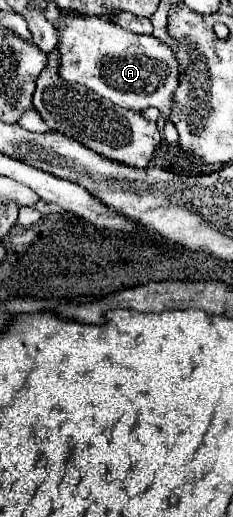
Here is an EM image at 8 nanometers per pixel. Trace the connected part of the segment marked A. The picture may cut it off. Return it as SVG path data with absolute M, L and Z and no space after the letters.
M60 17L64 23L62 29L58 29L60 43L60 77L70 83L80 83L98 93L104 99L110 99L112 103L130 109L136 105L136 111L142 111L142 107L156 107L160 111L160 117L164 123L172 123L172 99L176 93L176 83L180 79L180 69L176 63L174 51L156 39L154 35L136 35L130 31L120 29L112 21L104 21L100 17Z

